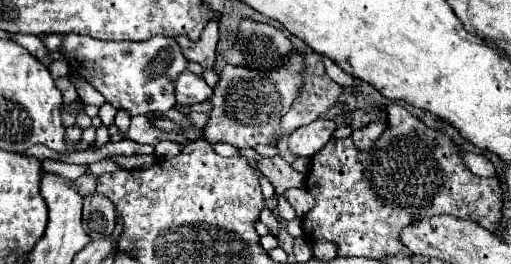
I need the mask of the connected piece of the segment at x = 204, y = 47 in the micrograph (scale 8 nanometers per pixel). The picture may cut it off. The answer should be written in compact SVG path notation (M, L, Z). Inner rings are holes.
M217 21L207 23L203 35L199 41L191 41L187 36L181 35L176 38L177 43L187 57L187 61L199 63L203 69L213 69L217 59Z

